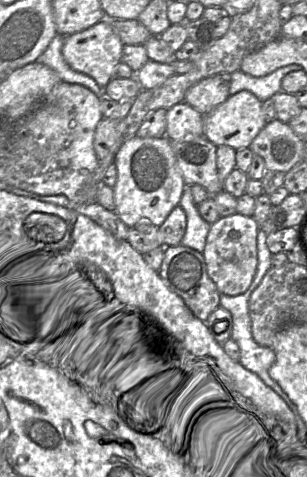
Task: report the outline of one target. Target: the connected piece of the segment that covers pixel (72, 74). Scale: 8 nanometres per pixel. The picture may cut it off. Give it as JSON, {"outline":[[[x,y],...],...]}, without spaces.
{"outline":[[[56,34],[56,36],[49,43],[47,49],[36,61],[54,70],[60,77],[61,81],[83,85],[102,98],[104,95],[103,88],[100,87],[92,77],[73,70],[64,60],[62,47],[65,39],[65,35]]]}

